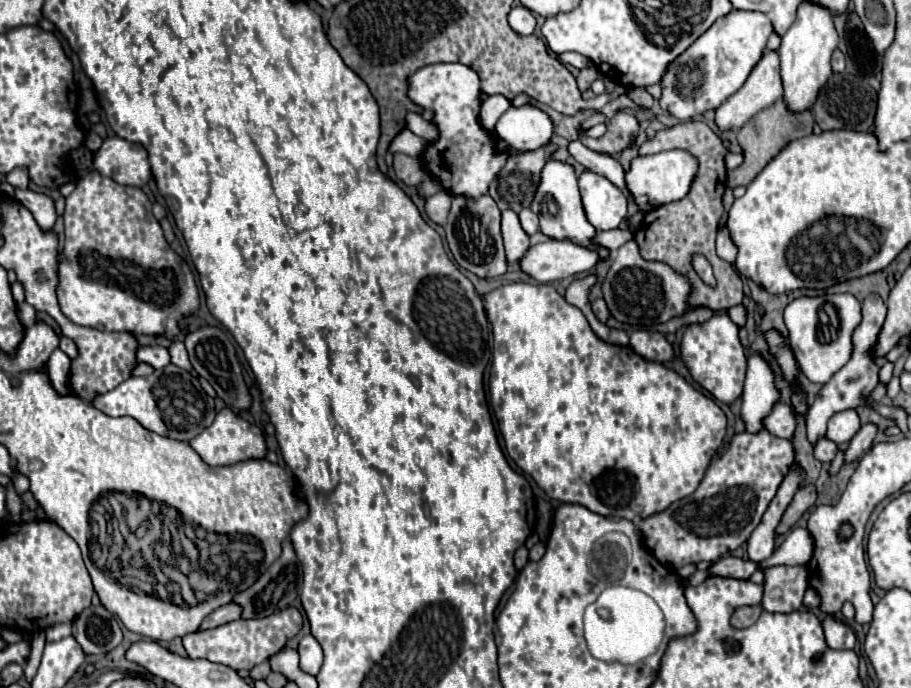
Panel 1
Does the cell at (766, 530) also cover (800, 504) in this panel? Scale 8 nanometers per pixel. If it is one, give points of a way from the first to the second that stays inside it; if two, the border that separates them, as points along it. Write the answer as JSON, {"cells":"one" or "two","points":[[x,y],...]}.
{"cells":"two","points":[[779,537],[776,534],[776,528],[801,485]]}

